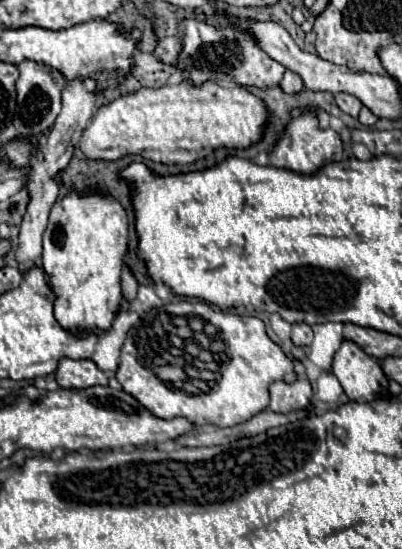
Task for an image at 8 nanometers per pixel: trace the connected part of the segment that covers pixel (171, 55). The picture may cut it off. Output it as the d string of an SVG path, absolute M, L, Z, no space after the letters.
M171 36L171 38L161 38L159 40L159 46L155 50L155 54L165 62L165 64L175 64L179 54L183 50L183 44L181 44L181 38L177 36Z

